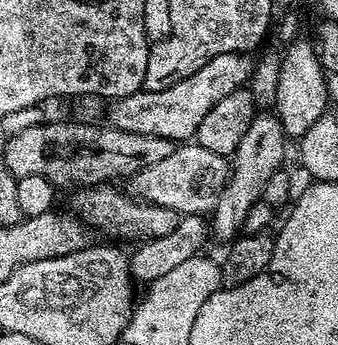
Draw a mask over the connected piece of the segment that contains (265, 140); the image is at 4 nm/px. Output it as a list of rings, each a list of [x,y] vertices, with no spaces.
[[[267,110],[256,114],[249,130],[245,130],[241,137],[241,146],[237,146],[233,153],[233,159],[230,161],[231,176],[227,179],[227,185],[223,188],[215,211],[210,213],[209,232],[214,239],[216,236],[219,240],[231,242],[243,232],[245,218],[249,210],[253,210],[253,206],[262,201],[269,178],[273,178],[273,174],[277,174],[284,167],[283,159],[287,156],[287,144],[289,138],[278,115]]]

